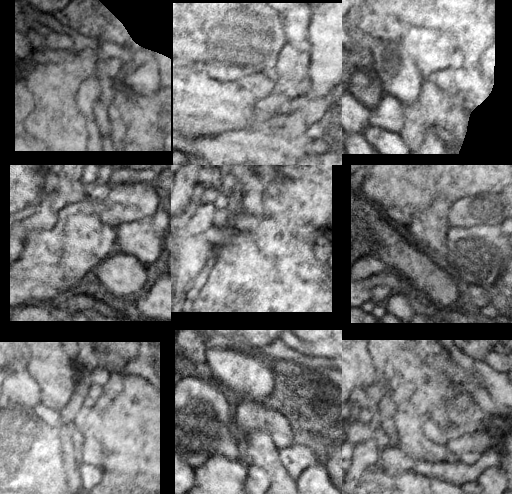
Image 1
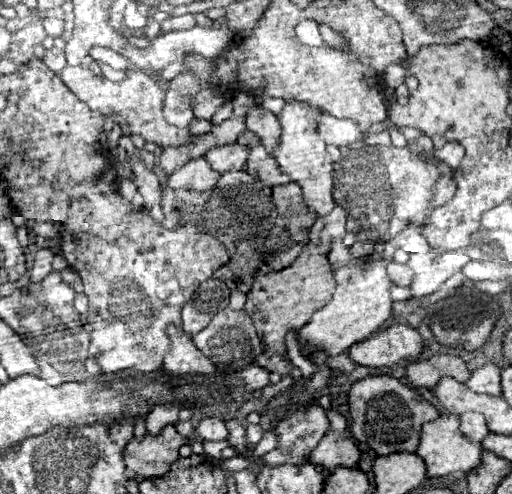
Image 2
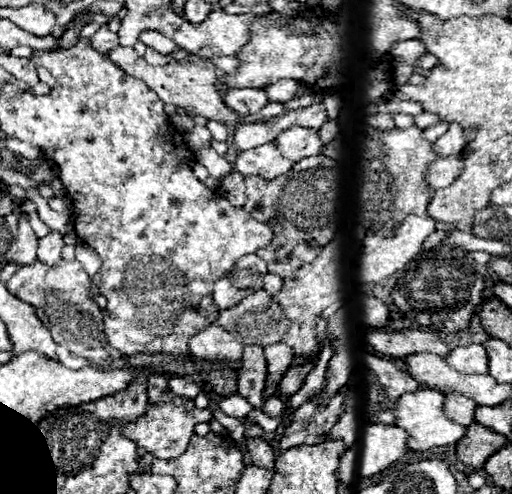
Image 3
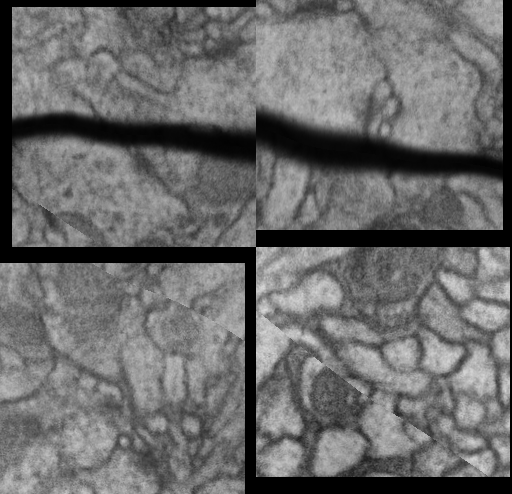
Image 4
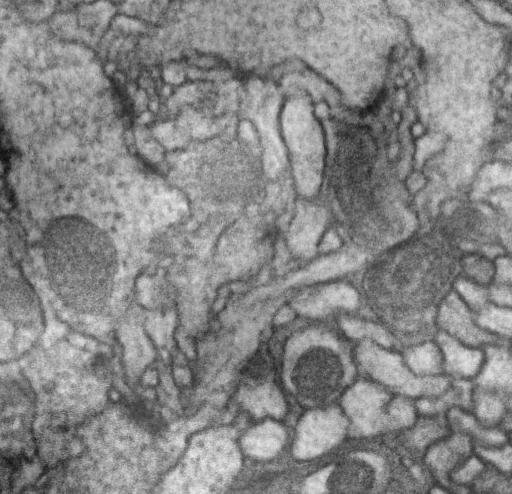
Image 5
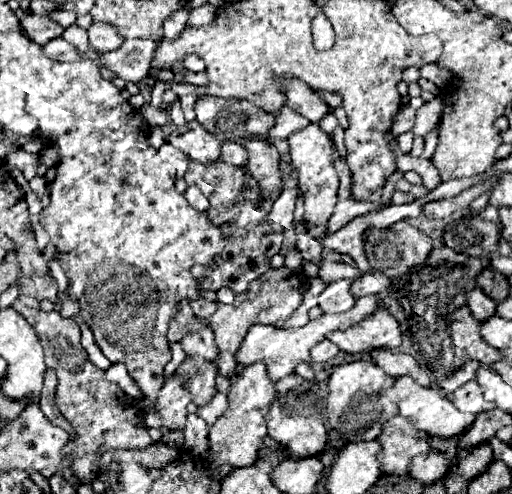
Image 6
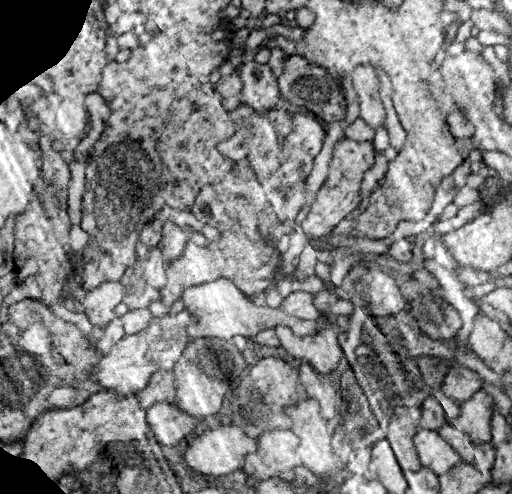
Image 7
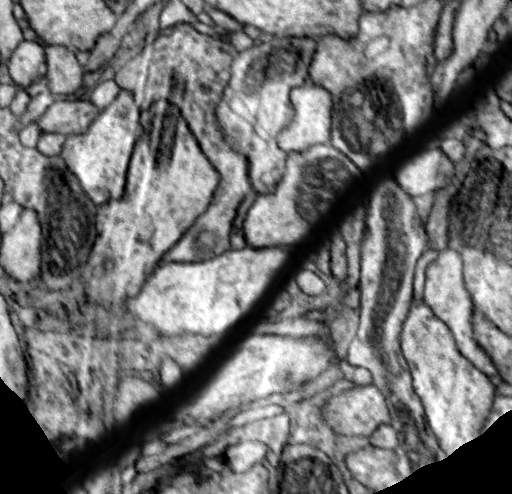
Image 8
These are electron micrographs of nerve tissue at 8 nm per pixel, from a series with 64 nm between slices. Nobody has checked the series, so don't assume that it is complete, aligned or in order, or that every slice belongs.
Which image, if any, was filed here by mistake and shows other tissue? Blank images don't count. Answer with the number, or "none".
8

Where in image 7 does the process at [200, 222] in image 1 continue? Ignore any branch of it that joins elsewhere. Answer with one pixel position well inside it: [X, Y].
[23, 93]

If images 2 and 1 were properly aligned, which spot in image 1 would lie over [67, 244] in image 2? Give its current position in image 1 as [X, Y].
[227, 227]

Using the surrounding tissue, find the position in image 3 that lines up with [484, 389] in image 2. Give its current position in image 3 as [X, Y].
[468, 364]

